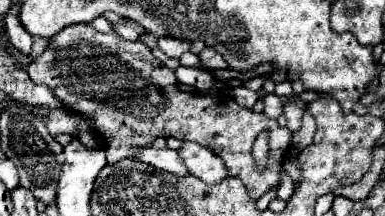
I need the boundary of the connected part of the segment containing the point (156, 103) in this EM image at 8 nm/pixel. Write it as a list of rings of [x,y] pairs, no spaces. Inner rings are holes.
[[[76,23],[64,27],[58,35],[54,35],[48,49],[32,60],[28,65],[28,75],[34,83],[48,85],[58,99],[66,105],[68,111],[94,117],[98,133],[106,137],[106,155],[108,163],[116,163],[126,157],[134,157],[132,147],[148,147],[154,137],[174,137],[180,141],[196,141],[208,149],[212,149],[226,165],[228,173],[232,177],[240,177],[242,183],[248,189],[248,195],[252,199],[258,199],[266,189],[278,185],[280,177],[280,163],[284,159],[284,153],[290,145],[292,133],[286,127],[278,127],[274,119],[268,119],[264,113],[254,113],[252,109],[240,107],[232,97],[228,95],[192,95],[188,91],[178,89],[178,81],[174,79],[174,71],[168,69],[162,61],[158,61],[152,51],[142,41],[128,41],[116,33],[100,33],[90,23]],[[262,131],[270,131],[270,157],[268,167],[260,173],[254,167],[252,159],[252,143]]]

